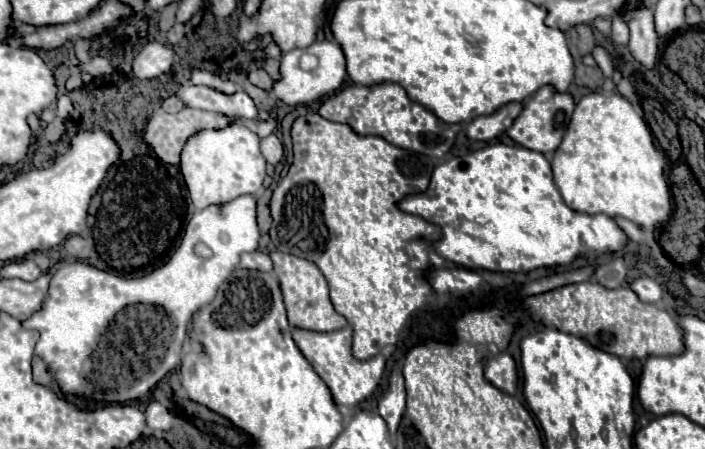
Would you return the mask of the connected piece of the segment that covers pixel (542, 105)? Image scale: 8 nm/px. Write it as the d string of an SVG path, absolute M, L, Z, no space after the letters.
M544 86L544 90L538 90L536 94L532 94L532 98L526 100L524 110L514 120L512 128L508 130L508 136L524 148L530 148L530 150L536 150L542 154L550 154L562 142L562 136L566 132L572 112L574 112L574 98L570 92L556 94L556 90L552 90L552 86Z

